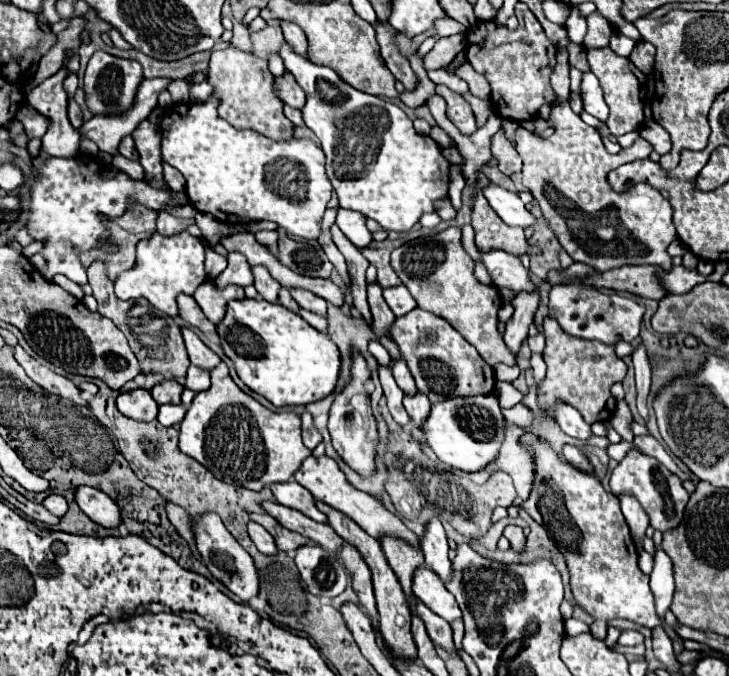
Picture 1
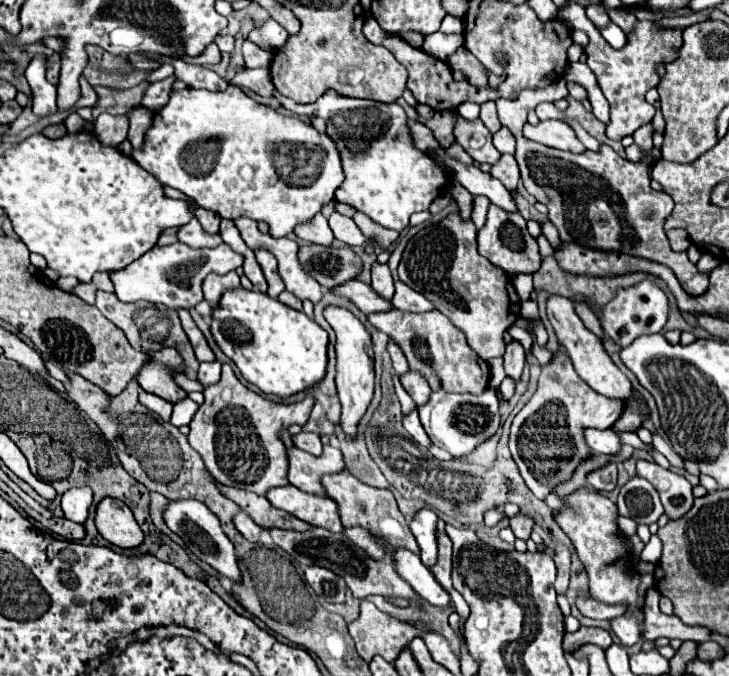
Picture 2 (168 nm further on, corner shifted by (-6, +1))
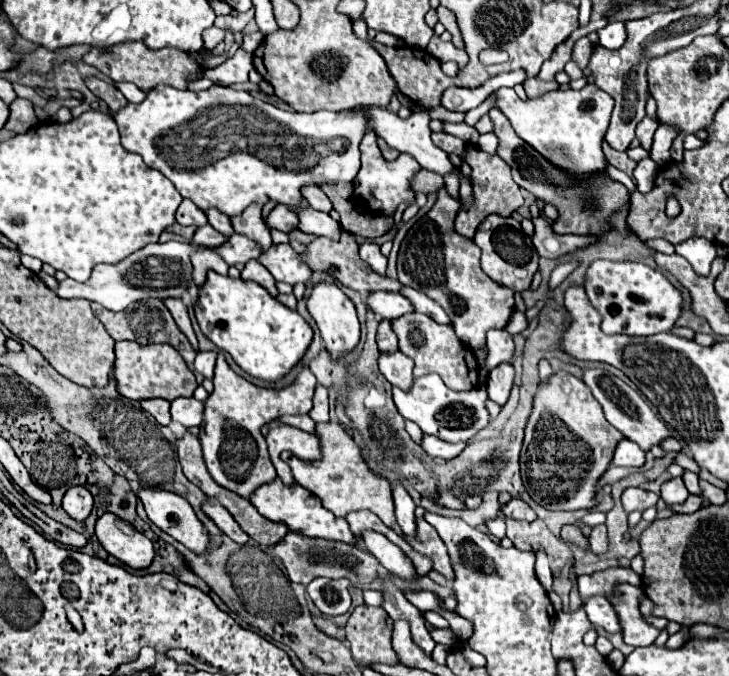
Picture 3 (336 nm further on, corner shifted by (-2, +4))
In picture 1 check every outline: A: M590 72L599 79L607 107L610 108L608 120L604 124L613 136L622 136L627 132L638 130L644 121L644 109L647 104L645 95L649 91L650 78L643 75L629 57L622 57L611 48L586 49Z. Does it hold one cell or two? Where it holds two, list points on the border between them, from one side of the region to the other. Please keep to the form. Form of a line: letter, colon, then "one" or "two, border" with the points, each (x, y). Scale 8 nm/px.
A: one

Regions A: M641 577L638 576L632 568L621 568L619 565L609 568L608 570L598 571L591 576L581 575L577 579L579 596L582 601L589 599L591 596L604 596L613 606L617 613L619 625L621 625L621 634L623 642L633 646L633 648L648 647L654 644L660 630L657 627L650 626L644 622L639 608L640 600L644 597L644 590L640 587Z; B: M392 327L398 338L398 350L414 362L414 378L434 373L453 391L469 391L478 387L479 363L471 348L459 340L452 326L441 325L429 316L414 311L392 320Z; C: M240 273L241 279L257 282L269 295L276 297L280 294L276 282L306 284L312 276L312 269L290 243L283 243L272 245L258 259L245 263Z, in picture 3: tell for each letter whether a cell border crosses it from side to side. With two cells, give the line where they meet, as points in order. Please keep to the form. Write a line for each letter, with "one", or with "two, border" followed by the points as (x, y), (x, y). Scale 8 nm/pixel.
A: two, border (639, 585), (619, 582), (607, 597)
B: one
C: two, border (258, 259), (267, 270), (276, 281)

